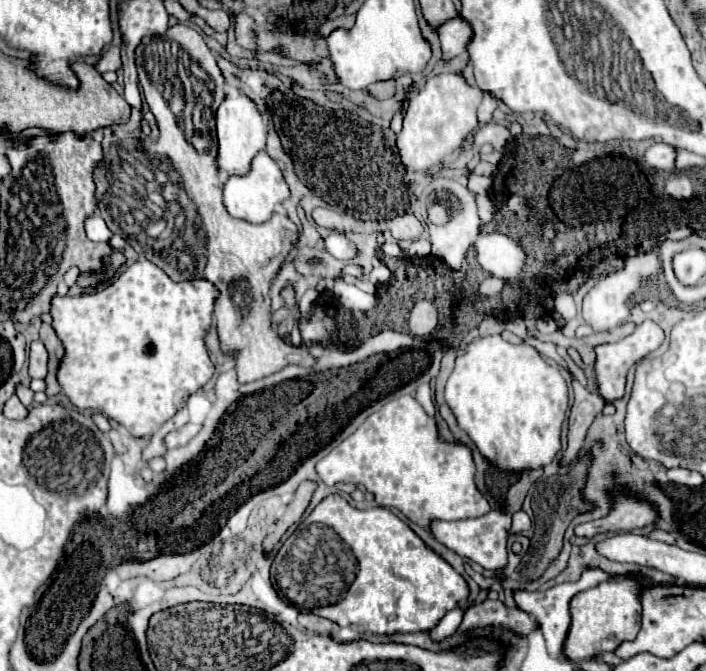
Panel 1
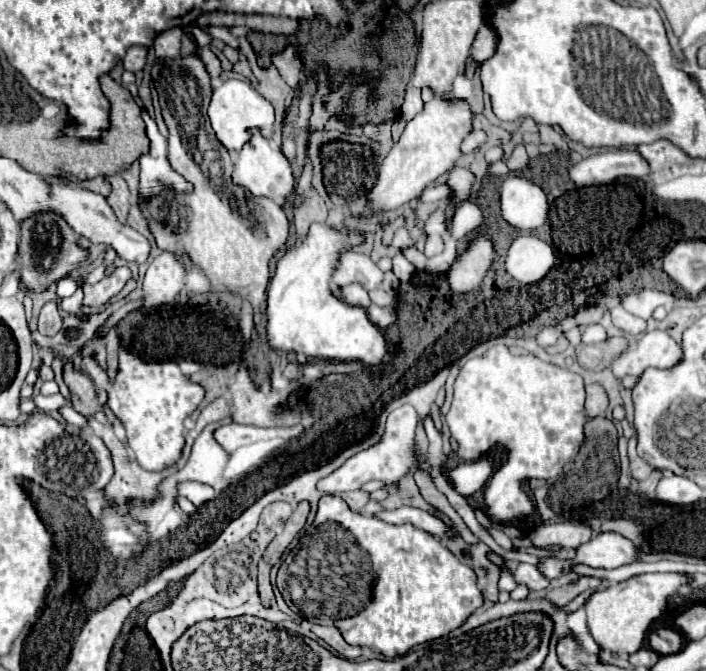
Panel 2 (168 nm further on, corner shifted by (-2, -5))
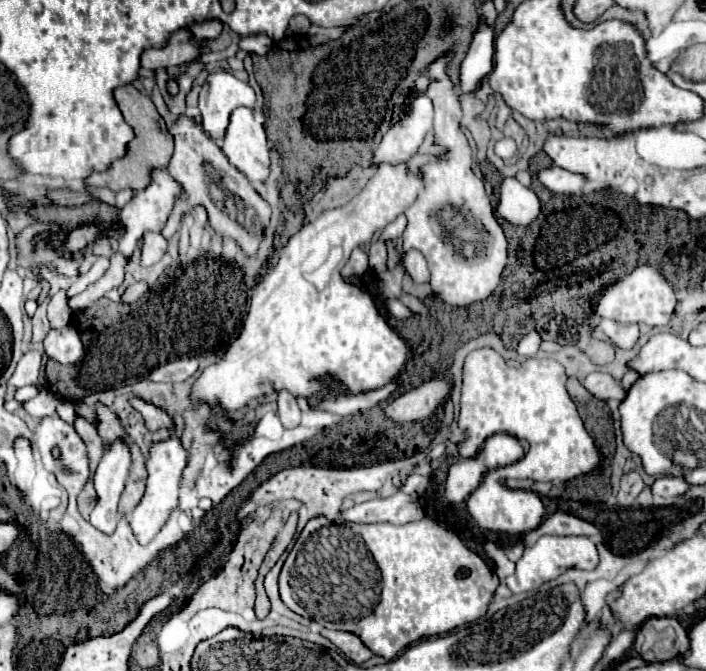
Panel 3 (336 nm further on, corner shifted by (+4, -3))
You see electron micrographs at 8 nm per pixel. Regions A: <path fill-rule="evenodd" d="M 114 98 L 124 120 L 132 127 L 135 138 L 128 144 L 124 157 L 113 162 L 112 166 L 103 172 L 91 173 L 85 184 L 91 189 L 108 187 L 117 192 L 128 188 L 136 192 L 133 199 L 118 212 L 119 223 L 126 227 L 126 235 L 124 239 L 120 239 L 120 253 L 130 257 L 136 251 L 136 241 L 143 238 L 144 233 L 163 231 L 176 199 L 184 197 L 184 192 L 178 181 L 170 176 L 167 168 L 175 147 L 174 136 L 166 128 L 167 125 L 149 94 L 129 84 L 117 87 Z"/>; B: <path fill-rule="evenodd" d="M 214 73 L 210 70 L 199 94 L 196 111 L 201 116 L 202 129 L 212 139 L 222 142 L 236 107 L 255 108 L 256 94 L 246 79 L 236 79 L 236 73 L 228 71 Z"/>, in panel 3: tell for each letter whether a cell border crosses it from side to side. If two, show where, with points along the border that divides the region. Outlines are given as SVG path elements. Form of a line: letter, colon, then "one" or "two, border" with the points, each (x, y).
A: two, border (166, 168), (156, 168), (151, 173), (150, 182), (136, 192)
B: one

